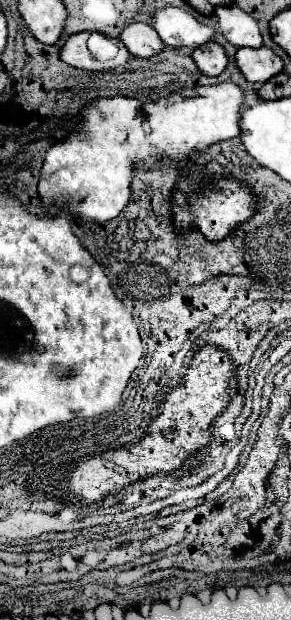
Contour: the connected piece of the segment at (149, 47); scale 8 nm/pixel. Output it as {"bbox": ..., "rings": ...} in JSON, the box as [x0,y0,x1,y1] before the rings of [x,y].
{"bbox":[120,23,166,57],"rings":[[[130,23],[124,27],[124,31],[120,33],[120,39],[124,41],[124,45],[128,47],[128,51],[136,57],[154,57],[158,53],[162,53],[162,49],[166,47],[164,41],[160,41],[160,37],[156,37],[156,29],[152,29],[152,25],[148,23]]]}

